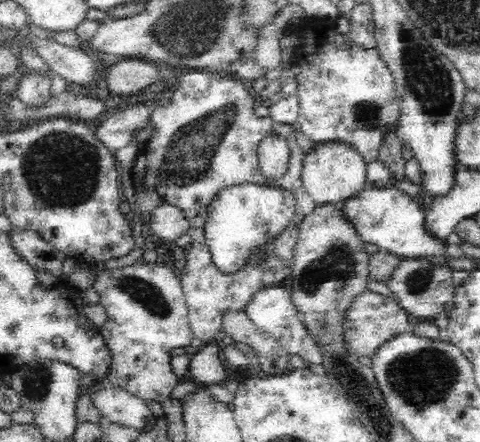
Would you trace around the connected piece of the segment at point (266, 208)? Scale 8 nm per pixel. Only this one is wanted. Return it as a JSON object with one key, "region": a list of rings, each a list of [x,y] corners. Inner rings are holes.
{"region":[[[254,184],[224,188],[209,207],[206,218],[206,245],[210,249],[214,264],[224,273],[238,270],[250,258],[249,254],[254,249],[257,251],[258,247],[278,237],[288,227],[295,212],[296,201],[288,190]]]}

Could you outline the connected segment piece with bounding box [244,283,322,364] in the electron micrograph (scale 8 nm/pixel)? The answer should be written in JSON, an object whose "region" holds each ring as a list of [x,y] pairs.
{"region":[[[288,283],[262,287],[244,310],[255,326],[273,336],[290,355],[297,355],[310,364],[322,364],[320,346],[304,326]]]}

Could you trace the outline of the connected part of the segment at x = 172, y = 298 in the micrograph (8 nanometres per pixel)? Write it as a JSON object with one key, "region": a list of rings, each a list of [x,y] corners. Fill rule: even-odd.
{"region":[[[141,258],[123,268],[102,269],[92,281],[94,292],[98,292],[100,305],[106,309],[107,321],[101,333],[112,353],[112,368],[102,385],[112,385],[127,390],[142,402],[162,403],[170,397],[177,385],[177,376],[172,372],[172,350],[176,347],[192,349],[196,344],[195,336],[189,325],[189,309],[178,276],[162,263],[144,262]]]}

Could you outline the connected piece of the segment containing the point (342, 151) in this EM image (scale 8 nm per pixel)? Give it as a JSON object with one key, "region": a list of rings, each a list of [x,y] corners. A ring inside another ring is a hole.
{"region":[[[339,142],[316,144],[303,163],[303,187],[317,205],[337,205],[358,197],[368,186],[365,159],[352,145]]]}

